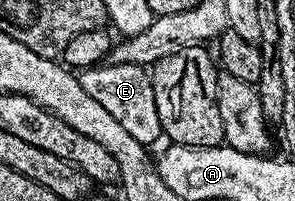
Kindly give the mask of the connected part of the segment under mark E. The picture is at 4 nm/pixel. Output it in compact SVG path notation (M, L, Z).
M109 63L99 64L97 67L81 70L80 80L84 91L104 107L104 111L109 111L116 118L116 123L147 147L157 137L163 136L160 115L156 111L156 99L154 98L154 82L151 74L140 65L111 65Z

